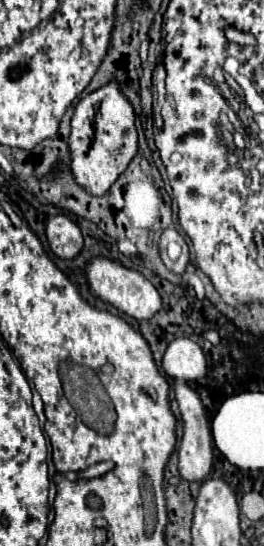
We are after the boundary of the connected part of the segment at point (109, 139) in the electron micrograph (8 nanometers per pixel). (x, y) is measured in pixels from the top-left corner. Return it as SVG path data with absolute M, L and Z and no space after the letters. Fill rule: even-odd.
M116 82L102 86L100 90L84 96L76 104L68 146L72 154L72 172L76 182L94 196L106 194L138 150L134 110L130 102L120 94Z

